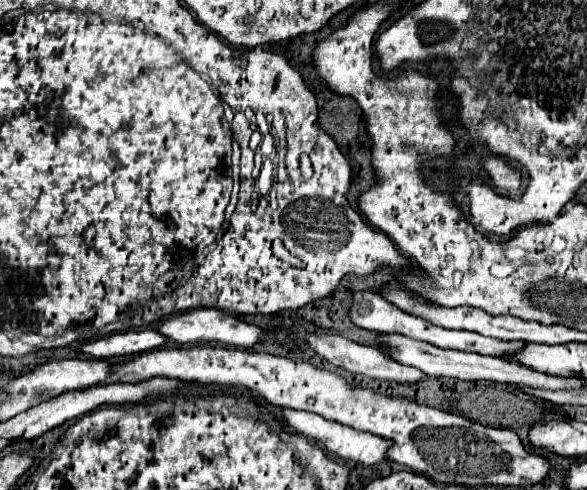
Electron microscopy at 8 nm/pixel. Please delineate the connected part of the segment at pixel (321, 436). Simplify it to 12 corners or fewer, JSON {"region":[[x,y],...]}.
{"region":[[282,410],[284,422],[328,452],[374,466],[388,440],[324,420]]}

